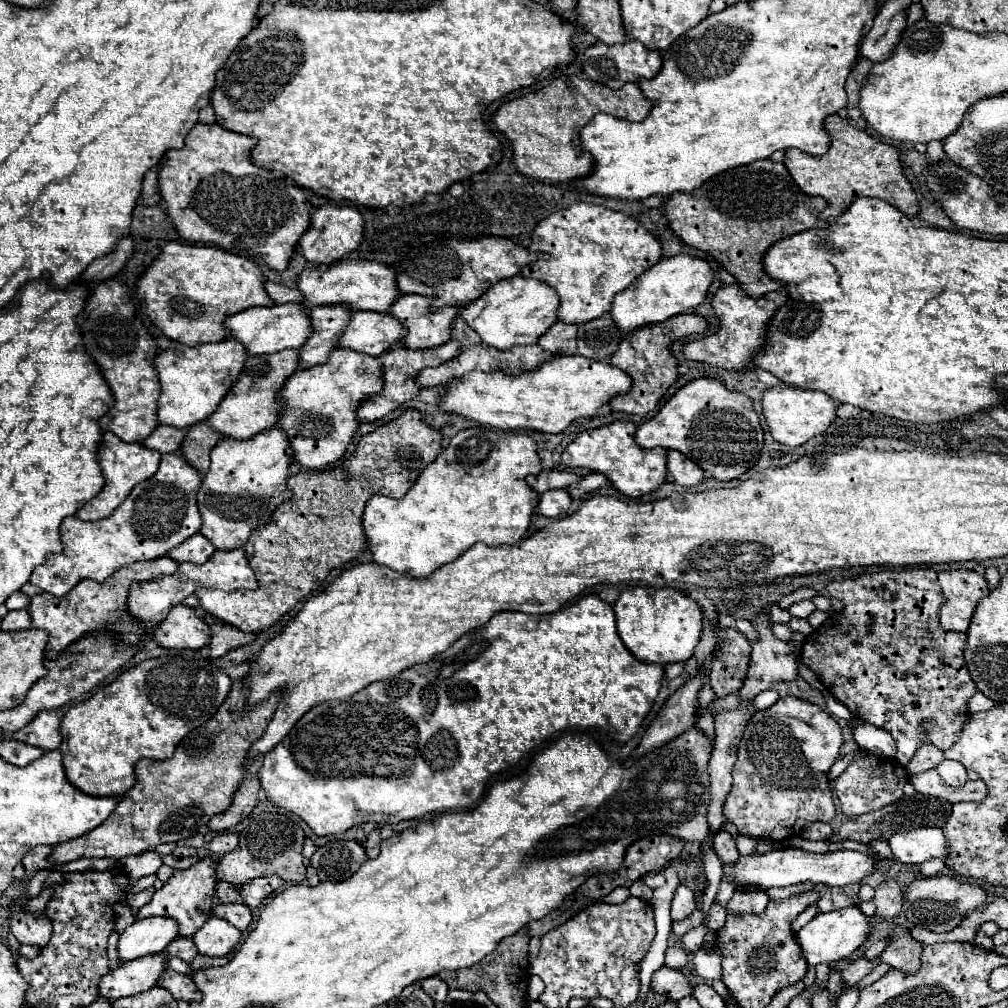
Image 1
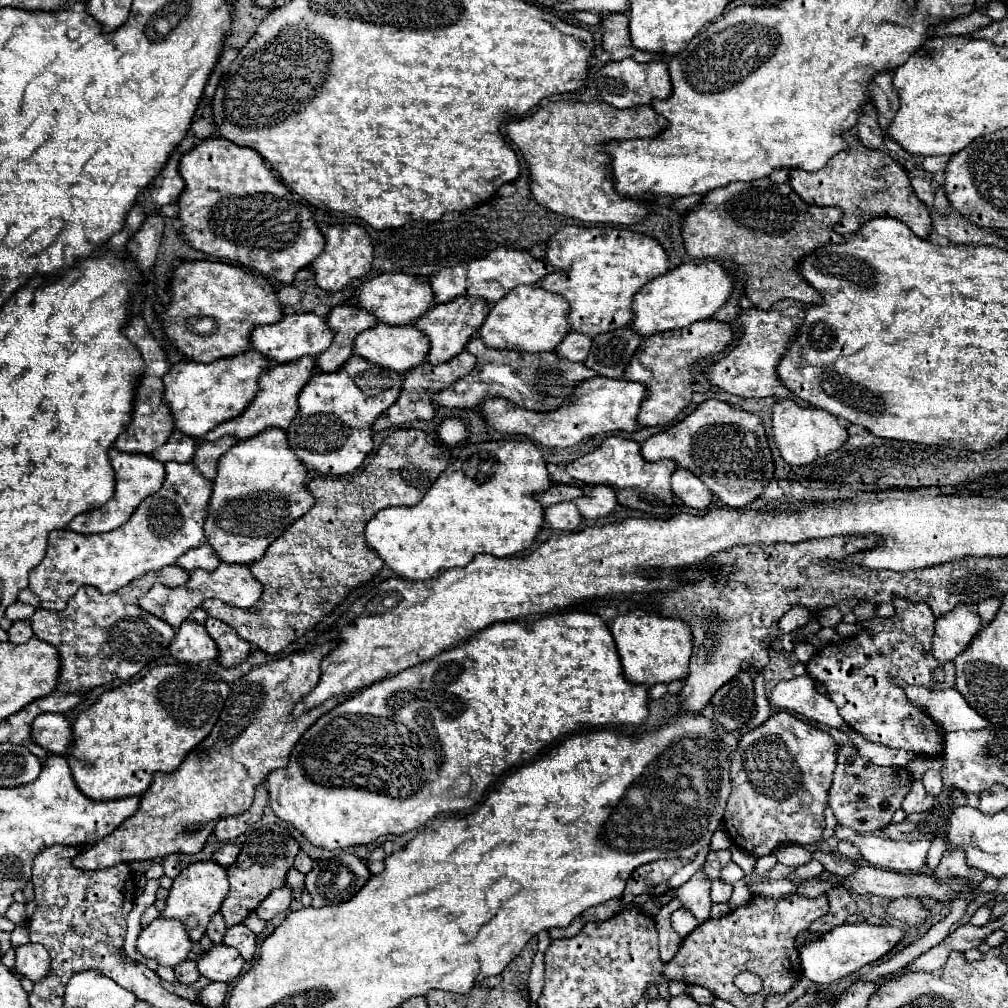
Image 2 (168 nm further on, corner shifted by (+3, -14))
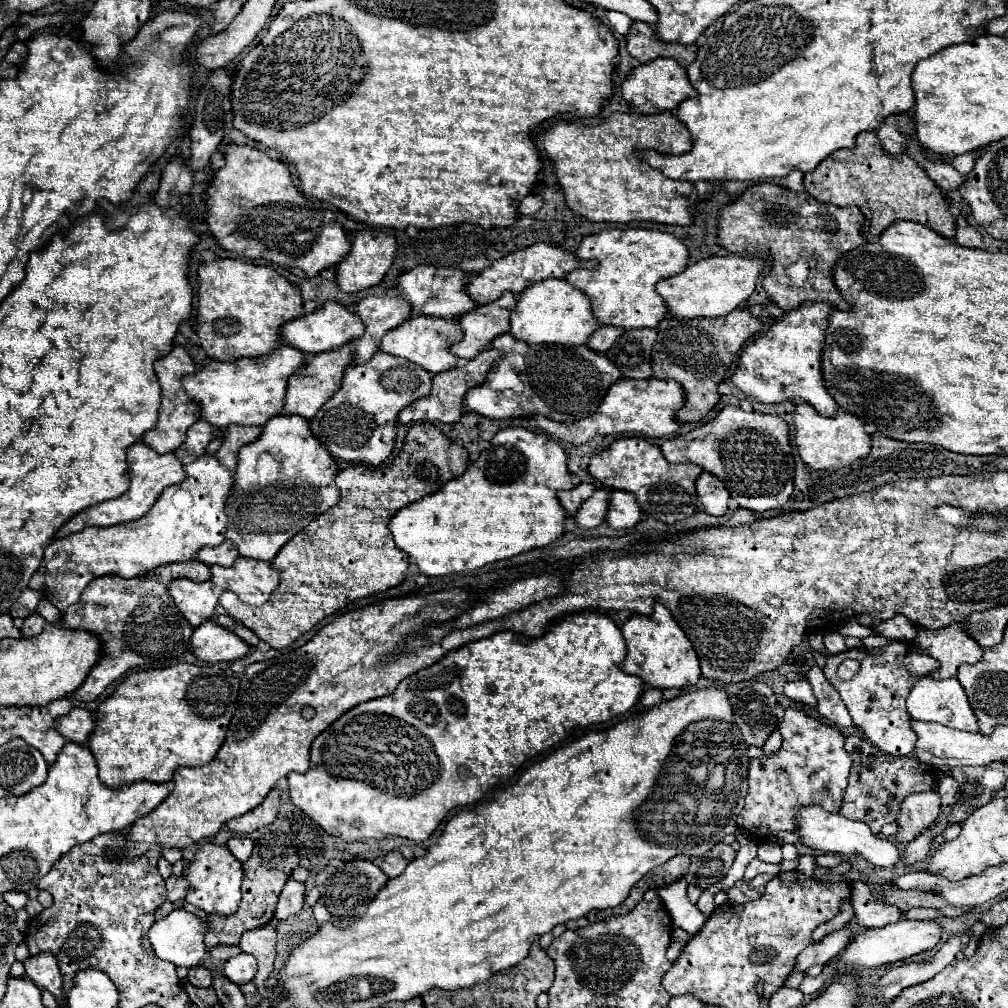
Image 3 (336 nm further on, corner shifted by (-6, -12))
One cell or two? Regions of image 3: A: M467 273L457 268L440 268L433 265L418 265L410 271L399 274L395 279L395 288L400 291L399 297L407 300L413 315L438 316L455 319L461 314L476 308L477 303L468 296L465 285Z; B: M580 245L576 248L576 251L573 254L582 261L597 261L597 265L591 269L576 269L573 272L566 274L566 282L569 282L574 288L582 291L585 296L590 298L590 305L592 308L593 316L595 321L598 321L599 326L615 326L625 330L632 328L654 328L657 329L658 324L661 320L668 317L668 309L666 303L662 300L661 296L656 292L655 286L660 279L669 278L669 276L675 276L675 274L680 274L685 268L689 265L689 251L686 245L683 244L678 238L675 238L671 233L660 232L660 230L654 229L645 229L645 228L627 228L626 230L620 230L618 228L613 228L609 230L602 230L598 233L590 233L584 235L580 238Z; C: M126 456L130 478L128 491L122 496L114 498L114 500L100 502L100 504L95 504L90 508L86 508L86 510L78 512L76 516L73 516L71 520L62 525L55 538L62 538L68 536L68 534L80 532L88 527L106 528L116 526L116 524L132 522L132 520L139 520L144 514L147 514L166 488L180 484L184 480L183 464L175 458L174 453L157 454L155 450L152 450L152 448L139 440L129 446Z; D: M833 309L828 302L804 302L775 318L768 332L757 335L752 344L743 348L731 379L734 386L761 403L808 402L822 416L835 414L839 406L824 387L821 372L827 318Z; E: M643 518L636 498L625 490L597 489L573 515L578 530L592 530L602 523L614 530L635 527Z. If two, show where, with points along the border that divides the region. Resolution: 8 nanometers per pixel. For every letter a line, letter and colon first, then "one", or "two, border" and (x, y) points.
A: one
B: one
C: one
D: one
E: two, border (608, 490), (607, 508), (604, 514), (605, 521)

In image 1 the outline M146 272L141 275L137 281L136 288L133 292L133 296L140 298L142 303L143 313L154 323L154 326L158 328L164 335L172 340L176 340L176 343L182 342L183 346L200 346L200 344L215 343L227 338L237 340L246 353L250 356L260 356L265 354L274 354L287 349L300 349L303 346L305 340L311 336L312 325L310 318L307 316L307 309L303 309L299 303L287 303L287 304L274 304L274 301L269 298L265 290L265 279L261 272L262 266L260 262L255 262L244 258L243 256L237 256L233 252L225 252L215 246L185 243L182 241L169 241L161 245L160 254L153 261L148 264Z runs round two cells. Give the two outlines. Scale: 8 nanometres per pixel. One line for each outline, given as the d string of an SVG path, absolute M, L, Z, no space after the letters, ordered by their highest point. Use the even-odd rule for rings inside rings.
M169 241L161 245L160 254L158 254L155 260L150 261L145 269L146 272L144 272L137 281L138 283L133 292L133 296L140 298L140 302L143 305L143 313L150 319L150 321L152 321L152 323L154 323L156 328L158 328L158 330L160 330L168 338L176 340L176 343L182 342L182 344L184 344L183 346L200 346L200 344L222 341L225 337L227 337L226 327L223 326L223 322L226 318L236 314L237 312L243 312L244 310L247 310L247 308L270 307L274 304L274 301L272 301L266 293L265 279L263 277L263 273L261 272L262 266L260 266L260 262L248 260L243 256L237 256L236 254L233 254L233 252L225 252L215 246L185 243L182 241Z
M299 303L273 304L266 307L247 308L224 320L227 338L237 340L250 356L274 354L287 349L300 349L311 336L312 325L307 309Z

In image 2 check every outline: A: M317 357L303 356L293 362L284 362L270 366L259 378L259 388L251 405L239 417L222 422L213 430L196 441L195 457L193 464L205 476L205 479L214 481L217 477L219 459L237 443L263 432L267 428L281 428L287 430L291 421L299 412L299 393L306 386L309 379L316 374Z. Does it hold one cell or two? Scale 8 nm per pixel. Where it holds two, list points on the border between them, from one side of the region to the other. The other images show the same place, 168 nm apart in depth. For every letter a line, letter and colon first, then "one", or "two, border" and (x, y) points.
A: two, border (202, 439), (212, 441), (228, 434), (233, 434), (238, 439)

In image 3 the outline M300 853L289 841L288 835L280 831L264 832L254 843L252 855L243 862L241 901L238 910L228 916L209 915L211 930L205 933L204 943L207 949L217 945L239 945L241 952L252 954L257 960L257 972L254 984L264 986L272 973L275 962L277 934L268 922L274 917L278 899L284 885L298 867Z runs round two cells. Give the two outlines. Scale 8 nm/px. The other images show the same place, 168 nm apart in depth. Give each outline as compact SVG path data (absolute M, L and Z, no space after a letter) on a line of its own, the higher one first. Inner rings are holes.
M280 831L264 832L254 843L252 855L243 862L241 901L238 910L228 916L209 915L211 930L205 933L204 943L207 949L217 945L239 945L246 930L267 926L274 917L278 899L284 885L298 867L300 853L289 841L288 835Z
M259 926L259 928L246 930L242 934L239 947L241 952L252 954L257 960L257 972L254 975L254 984L258 988L264 986L272 973L275 962L277 934L271 926Z

